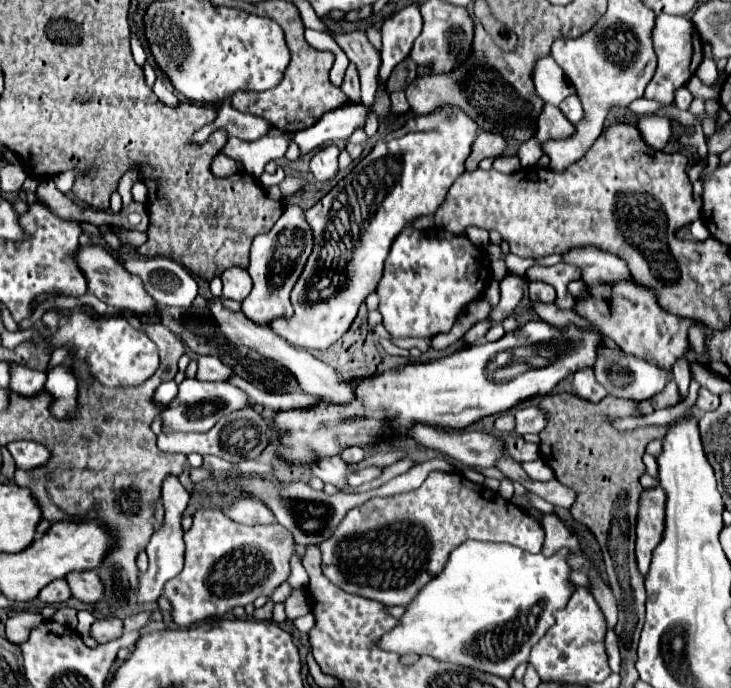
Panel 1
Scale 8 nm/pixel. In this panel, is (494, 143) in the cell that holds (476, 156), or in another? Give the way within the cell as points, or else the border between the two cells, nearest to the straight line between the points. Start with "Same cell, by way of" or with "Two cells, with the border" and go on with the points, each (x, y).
Same cell, by way of (486, 147)

